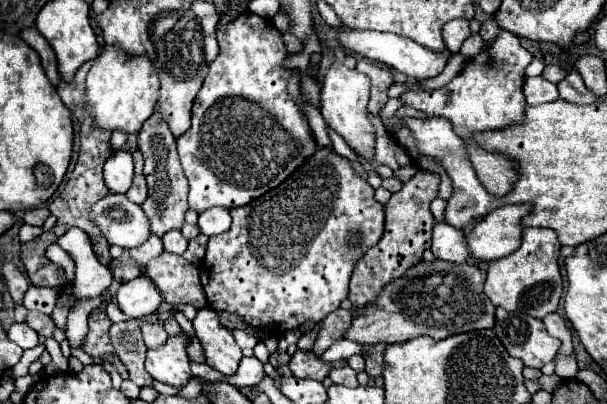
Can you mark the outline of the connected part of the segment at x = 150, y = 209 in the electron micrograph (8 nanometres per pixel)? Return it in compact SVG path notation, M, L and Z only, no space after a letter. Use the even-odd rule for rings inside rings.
M158 113L144 121L138 133L138 149L144 155L144 177L148 181L148 199L142 209L150 219L152 233L162 237L170 229L180 229L184 225L184 213L188 211L188 179L180 167L180 159L176 153L176 139L166 121ZM180 183L180 185L176 185Z

